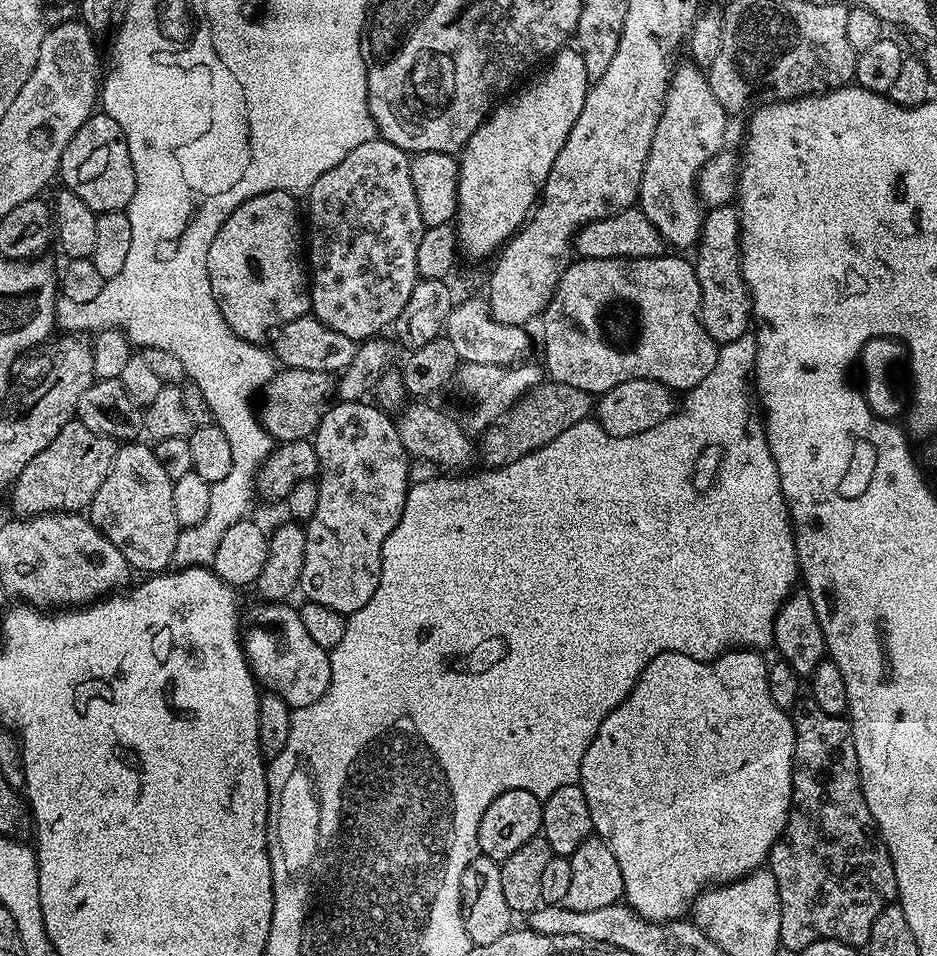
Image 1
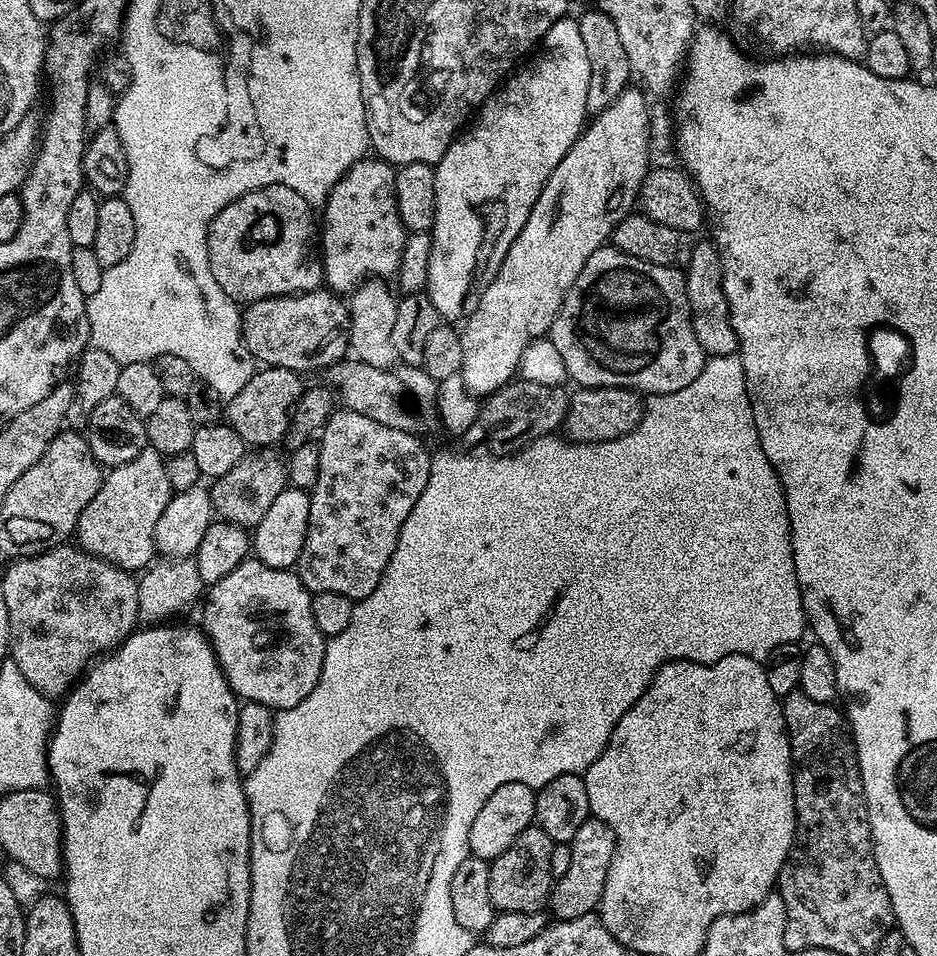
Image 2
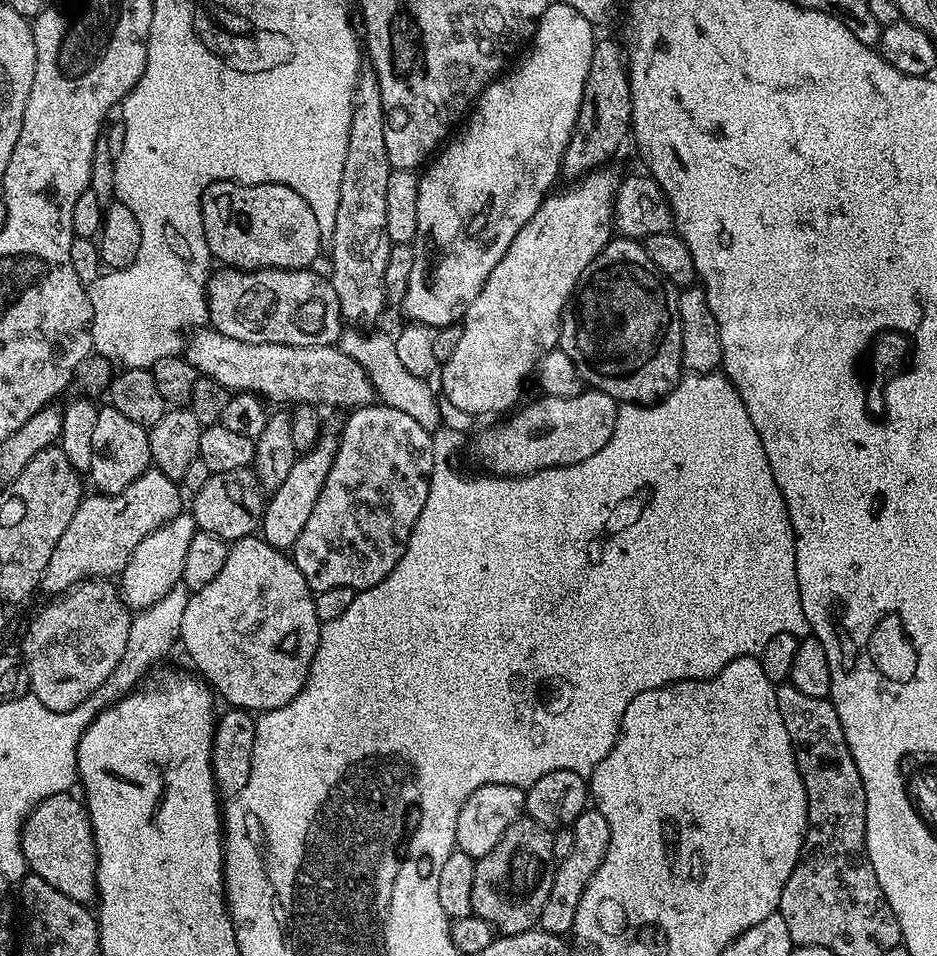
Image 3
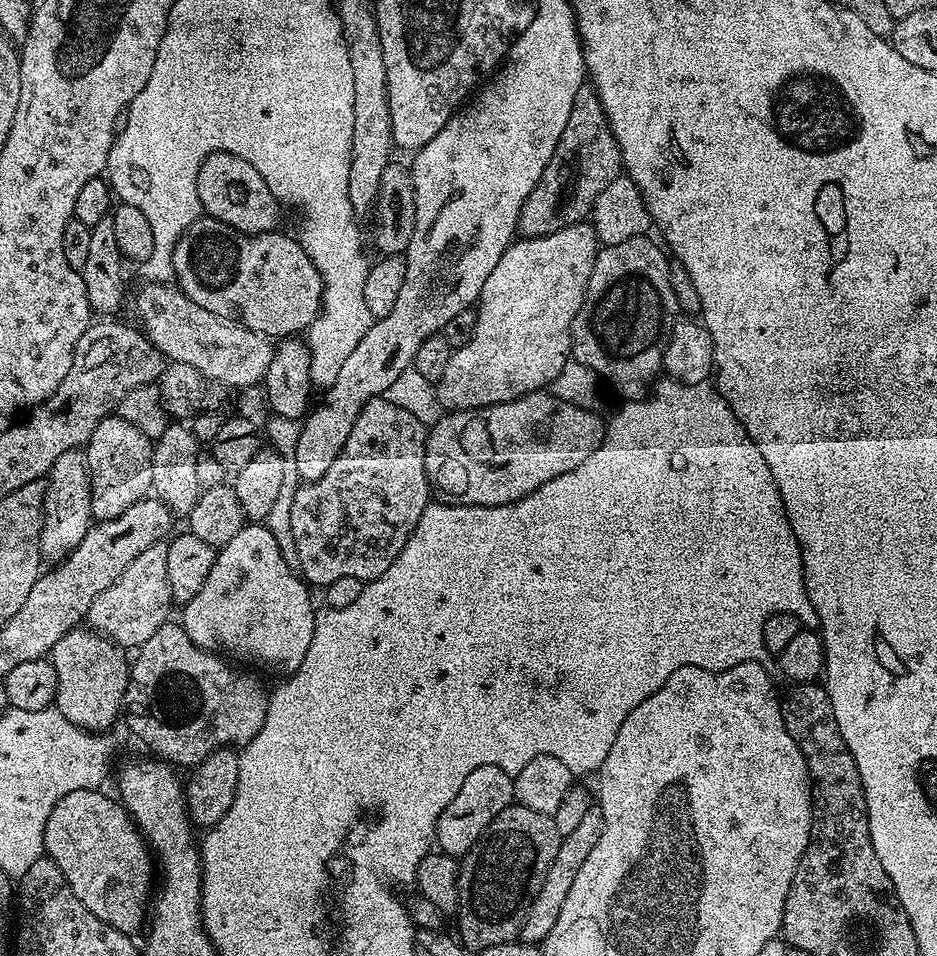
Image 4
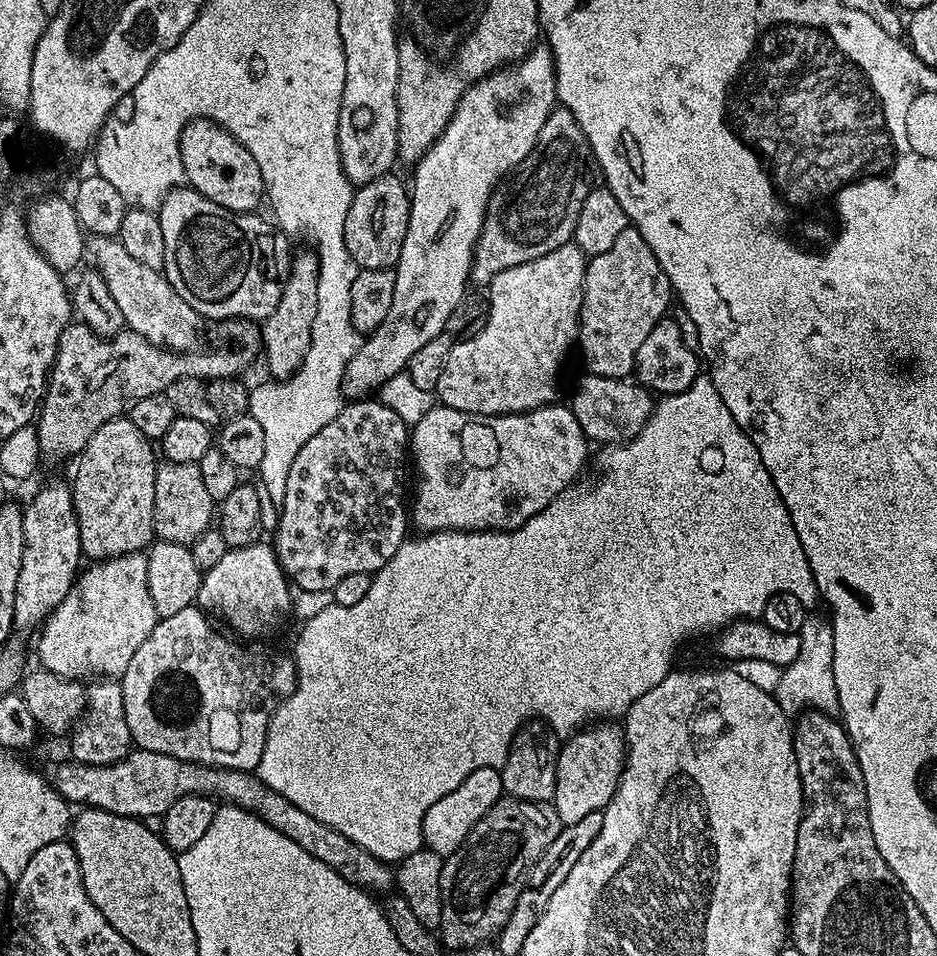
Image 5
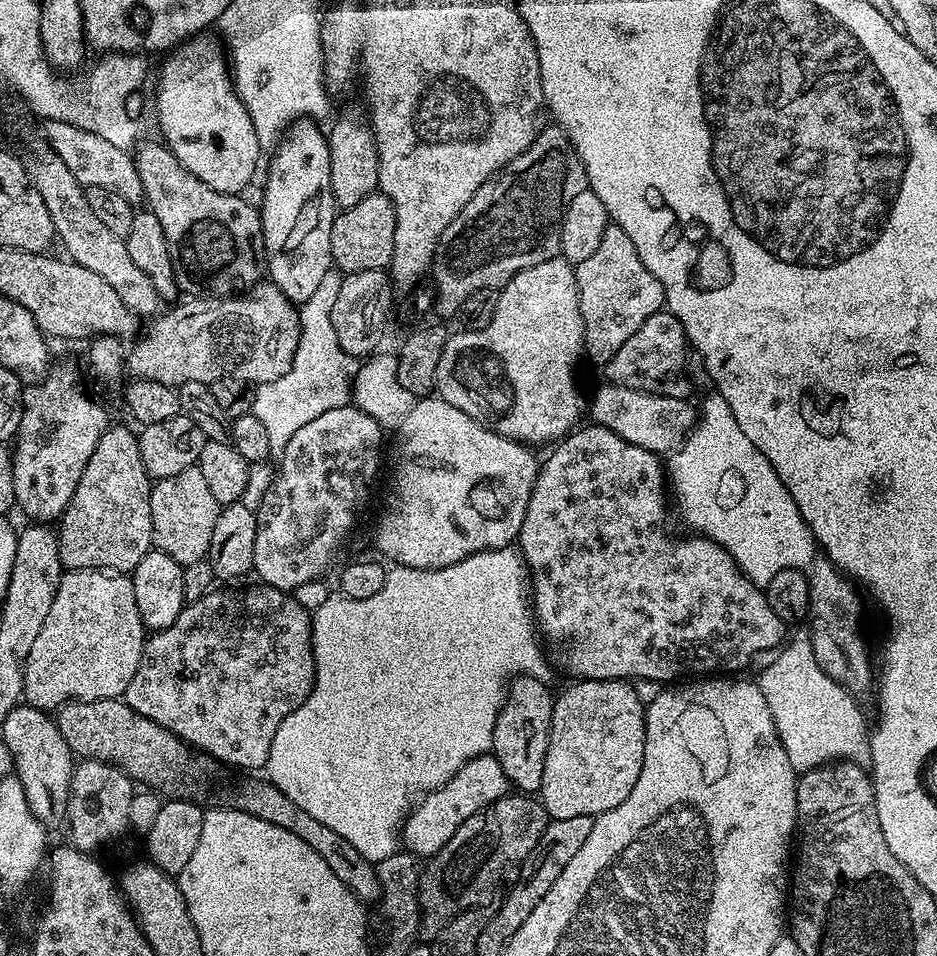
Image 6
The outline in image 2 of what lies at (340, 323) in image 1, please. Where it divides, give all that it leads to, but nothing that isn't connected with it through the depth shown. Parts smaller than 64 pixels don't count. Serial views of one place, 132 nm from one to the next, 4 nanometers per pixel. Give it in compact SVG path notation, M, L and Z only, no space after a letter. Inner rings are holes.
M361 158L356 161L354 166L350 166L350 170L338 181L334 186L334 190L330 190L328 200L322 206L322 212L324 212L324 233L319 233L318 244L322 249L322 263L324 265L324 284L327 285L331 291L337 294L348 294L353 289L359 287L365 280L372 278L388 278L391 277L398 270L398 266L402 262L402 246L404 245L404 237L406 235L406 229L402 218L398 214L398 202L396 201L396 168L393 165L386 163L379 158Z

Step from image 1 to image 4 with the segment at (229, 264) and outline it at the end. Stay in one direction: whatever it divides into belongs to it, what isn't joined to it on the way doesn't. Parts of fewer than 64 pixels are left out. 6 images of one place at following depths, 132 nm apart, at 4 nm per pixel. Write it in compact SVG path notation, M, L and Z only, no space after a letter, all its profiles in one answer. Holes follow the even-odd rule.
M215 152L202 162L198 170L198 198L201 209L218 222L246 232L249 236L259 232L271 232L280 220L282 205L270 194L270 186L262 182L262 174L233 152Z

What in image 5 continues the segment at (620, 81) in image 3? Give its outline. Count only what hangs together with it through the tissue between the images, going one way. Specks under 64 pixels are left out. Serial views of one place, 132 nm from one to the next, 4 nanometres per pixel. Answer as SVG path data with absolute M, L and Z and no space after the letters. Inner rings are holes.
M563 106L553 108L534 150L493 192L484 215L484 225L472 255L473 285L487 286L502 270L534 262L542 254L558 250L575 237L582 202L590 194L598 169L586 134L578 126L578 118Z

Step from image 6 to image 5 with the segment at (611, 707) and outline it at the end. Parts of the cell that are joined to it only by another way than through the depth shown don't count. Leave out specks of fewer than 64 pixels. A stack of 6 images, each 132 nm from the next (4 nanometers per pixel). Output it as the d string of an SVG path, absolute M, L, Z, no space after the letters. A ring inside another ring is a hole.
M596 722L579 732L572 733L560 744L556 767L556 789L551 798L561 825L582 822L586 814L603 810L616 793L620 772L624 768L626 745L624 733L612 722Z

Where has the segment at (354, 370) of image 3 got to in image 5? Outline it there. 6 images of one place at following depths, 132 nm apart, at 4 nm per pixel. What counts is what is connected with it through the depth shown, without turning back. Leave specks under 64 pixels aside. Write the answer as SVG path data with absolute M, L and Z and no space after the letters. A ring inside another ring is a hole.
M89 235L86 240L86 252L94 263L95 271L106 278L106 286L110 286L110 294L118 301L122 309L127 331L142 334L152 344L159 344L161 348L167 348L175 353L186 352L195 349L201 343L200 324L202 317L170 286L163 271L142 266L133 258L126 246L120 244L116 236L93 236Z

